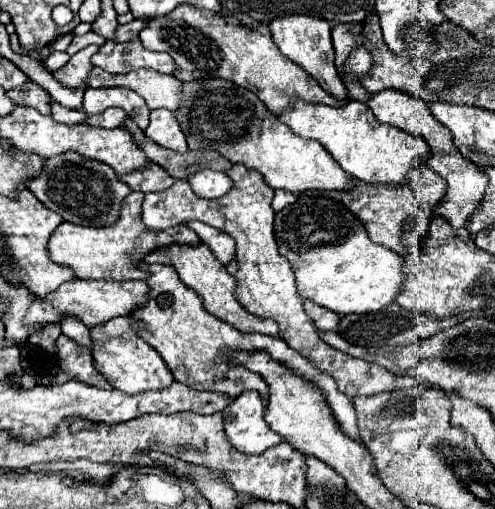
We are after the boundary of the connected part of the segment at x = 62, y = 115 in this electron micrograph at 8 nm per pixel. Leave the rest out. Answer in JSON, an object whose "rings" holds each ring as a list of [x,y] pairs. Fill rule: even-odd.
{"rings":[[[54,99],[50,101],[50,107],[52,107],[52,119],[58,121],[58,123],[66,123],[66,125],[82,125],[82,123],[86,123],[88,115],[84,111],[64,107]]]}

